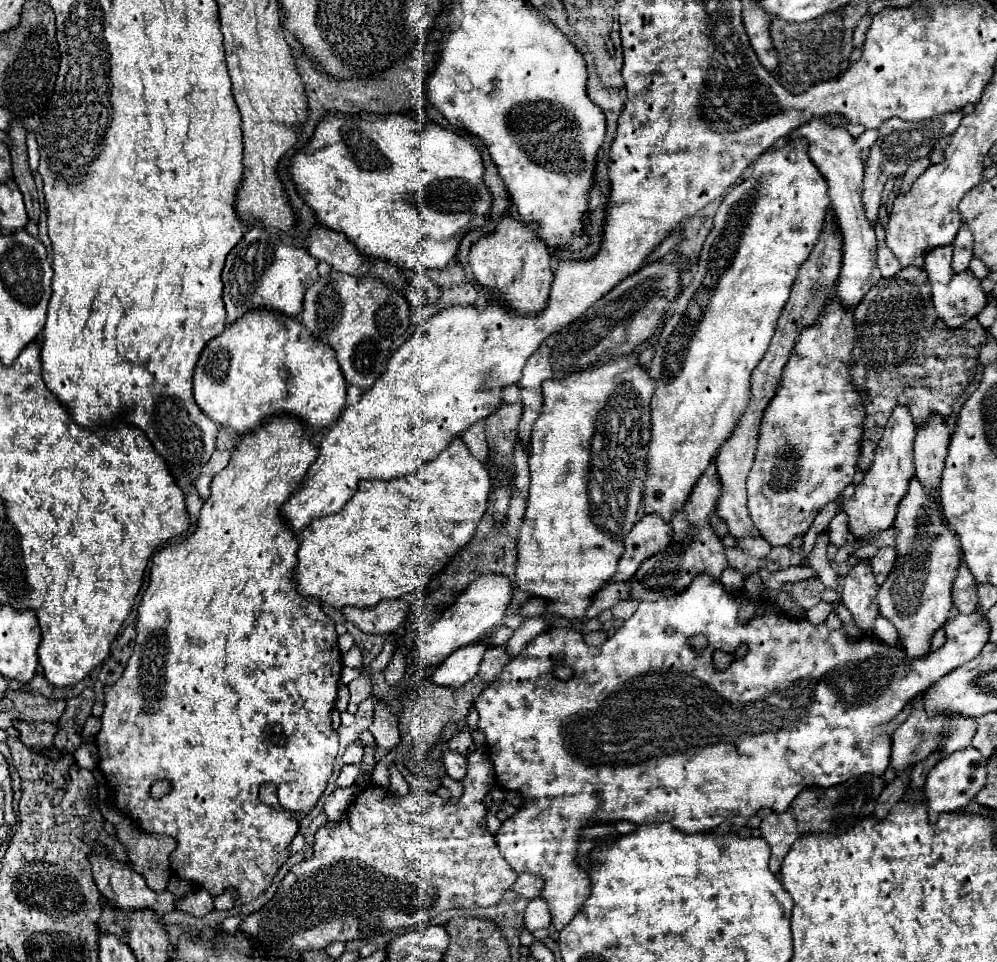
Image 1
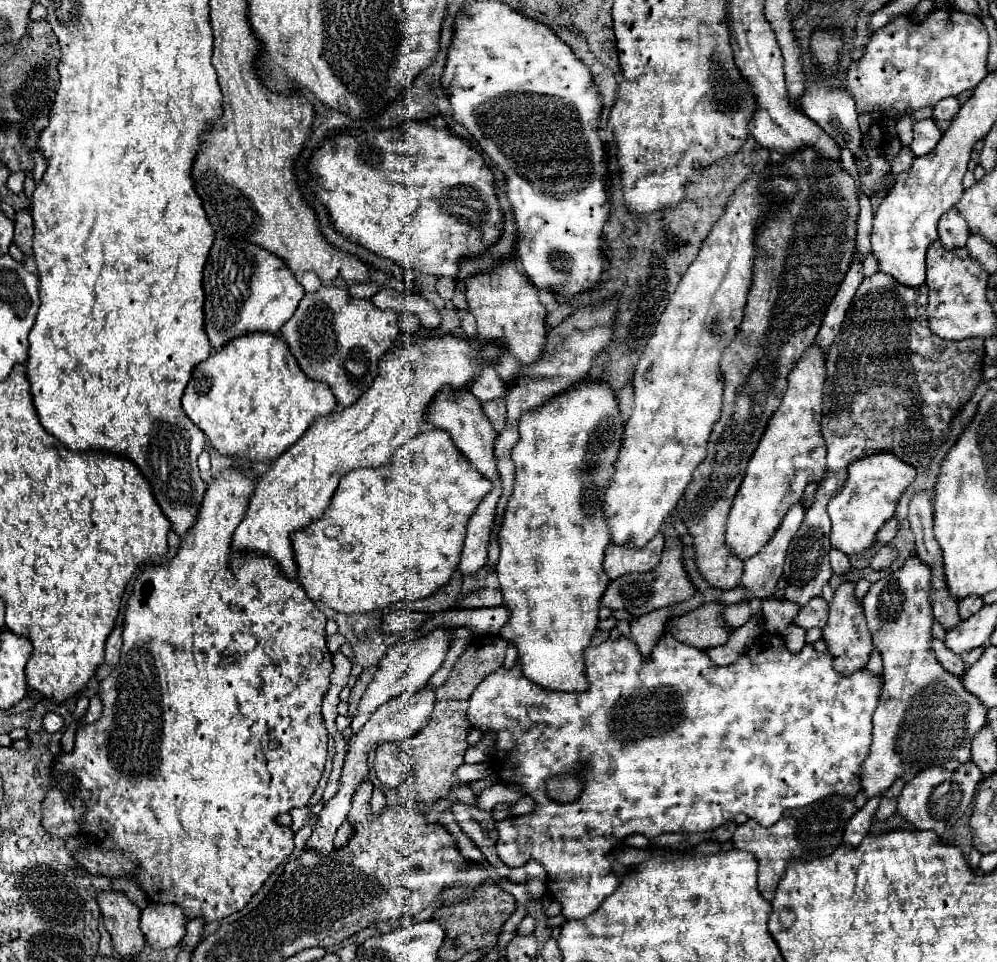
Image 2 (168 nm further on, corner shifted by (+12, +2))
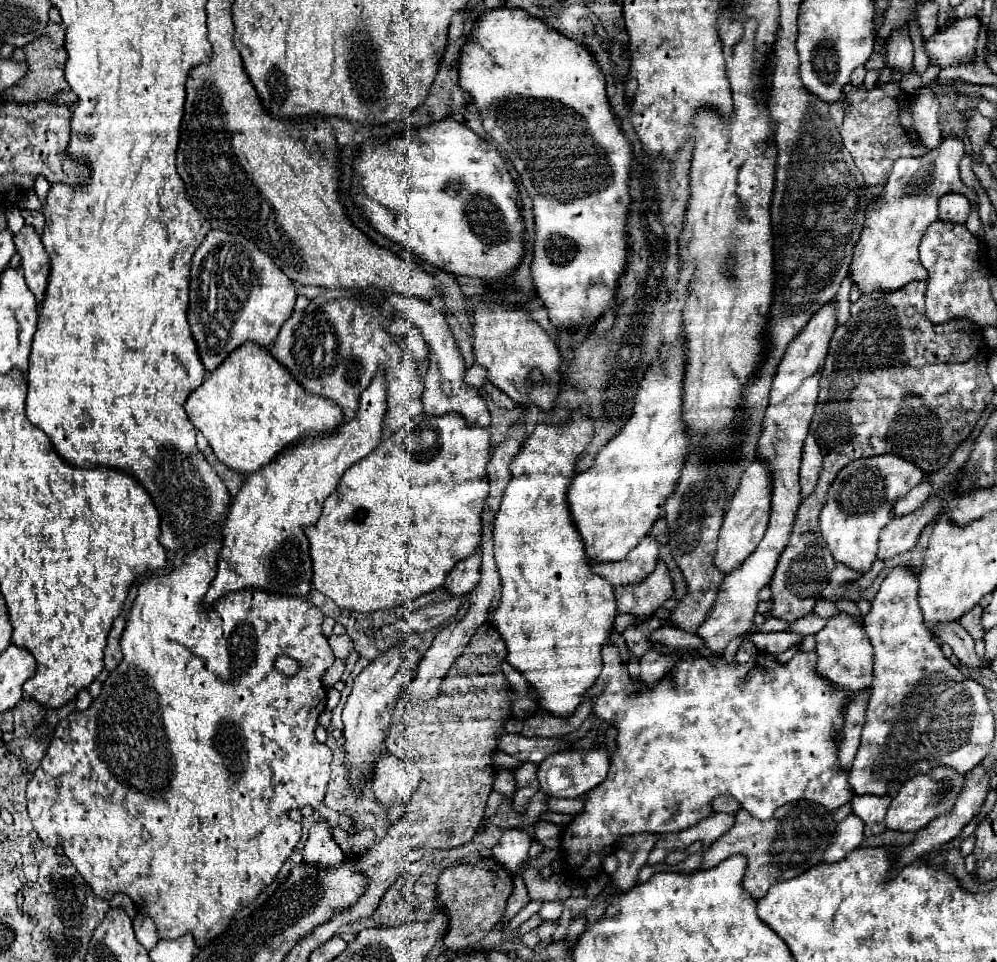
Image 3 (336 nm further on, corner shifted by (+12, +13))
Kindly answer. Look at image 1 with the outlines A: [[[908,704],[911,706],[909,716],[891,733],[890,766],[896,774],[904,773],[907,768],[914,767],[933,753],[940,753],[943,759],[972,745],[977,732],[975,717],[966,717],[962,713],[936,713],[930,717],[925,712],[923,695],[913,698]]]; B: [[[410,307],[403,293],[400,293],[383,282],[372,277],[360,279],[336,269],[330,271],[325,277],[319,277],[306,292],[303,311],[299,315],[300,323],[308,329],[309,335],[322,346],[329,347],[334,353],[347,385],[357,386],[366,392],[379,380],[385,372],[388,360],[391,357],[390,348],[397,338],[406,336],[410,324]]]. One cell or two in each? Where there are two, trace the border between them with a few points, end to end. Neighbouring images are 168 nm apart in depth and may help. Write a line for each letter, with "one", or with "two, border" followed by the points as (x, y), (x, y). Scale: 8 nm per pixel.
A: one
B: one

